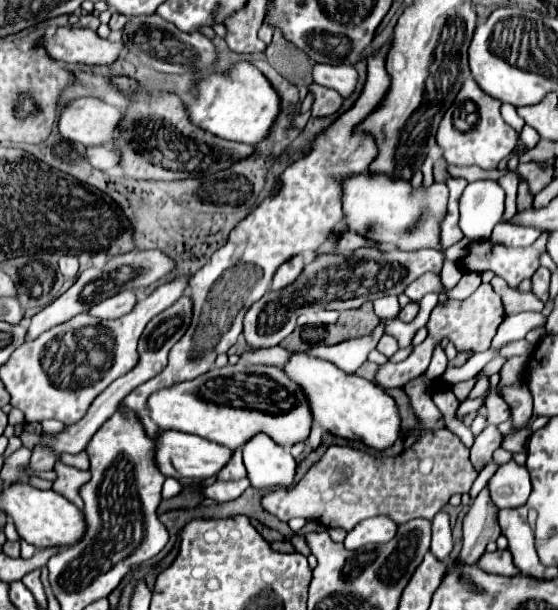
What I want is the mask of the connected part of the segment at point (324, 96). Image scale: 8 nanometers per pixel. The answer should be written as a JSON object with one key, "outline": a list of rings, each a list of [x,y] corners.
{"outline":[[[313,83],[309,87],[309,91],[315,95],[315,103],[311,109],[313,117],[335,115],[339,111],[339,107],[343,107],[343,97],[337,91],[331,91],[327,87],[319,87],[317,83]]]}

